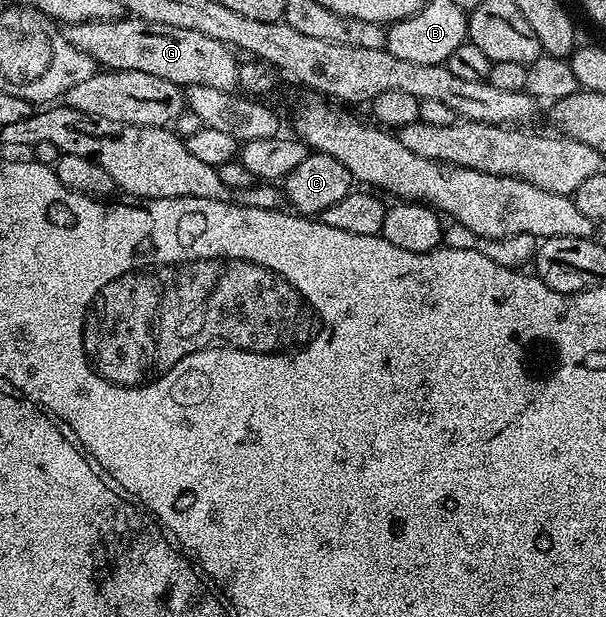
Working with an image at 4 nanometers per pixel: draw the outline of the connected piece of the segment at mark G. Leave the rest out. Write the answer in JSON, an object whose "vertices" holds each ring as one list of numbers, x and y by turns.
{"vertices":[[117,16,101,22,70,22,63,27,63,32,76,50,88,54,105,71,150,72,150,76,162,76,162,80,170,80,170,84,178,84,182,88,201,86,219,90,237,89,238,58,232,55,235,54,233,47,222,40,205,36,203,32,190,32,190,28,173,28,171,24,154,24,135,16]]}

